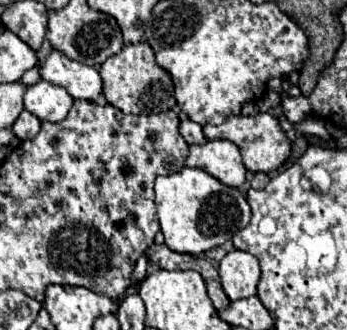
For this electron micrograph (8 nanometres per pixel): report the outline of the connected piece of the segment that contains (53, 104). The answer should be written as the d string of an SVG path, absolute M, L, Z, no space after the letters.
M43 79L27 87L25 91L25 109L37 115L41 121L57 123L65 119L71 105L73 105L73 97L65 91L65 87Z

